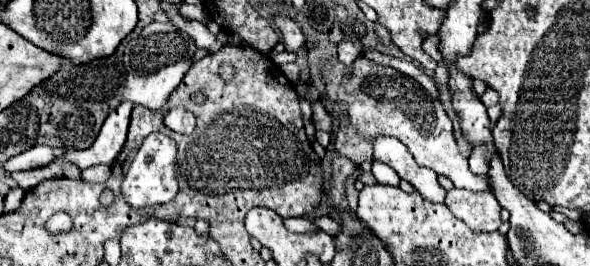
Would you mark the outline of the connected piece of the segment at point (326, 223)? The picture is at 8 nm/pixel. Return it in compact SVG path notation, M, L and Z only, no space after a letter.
M319 217L319 219L315 221L315 225L319 225L319 229L325 231L325 233L329 233L331 237L335 237L335 235L341 233L339 223L337 223L335 219L331 219L331 217Z

